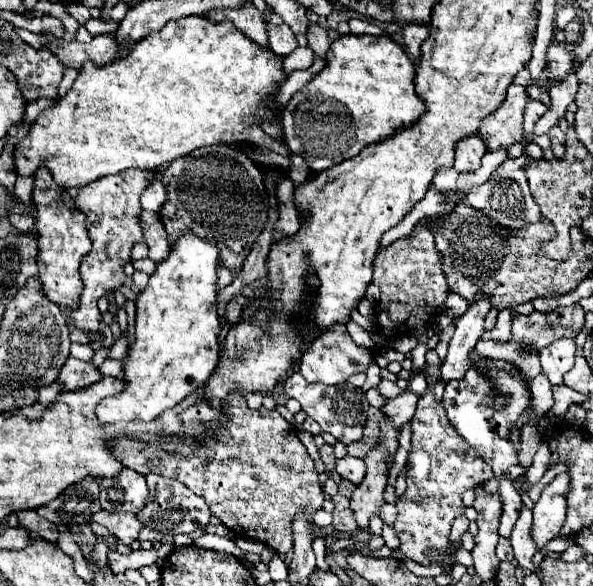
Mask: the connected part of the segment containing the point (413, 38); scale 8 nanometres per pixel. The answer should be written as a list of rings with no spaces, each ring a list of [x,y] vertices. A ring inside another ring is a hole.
[[[406,24],[402,28],[402,36],[404,36],[406,52],[412,58],[420,58],[420,46],[430,36],[430,28],[424,26],[424,24]]]

